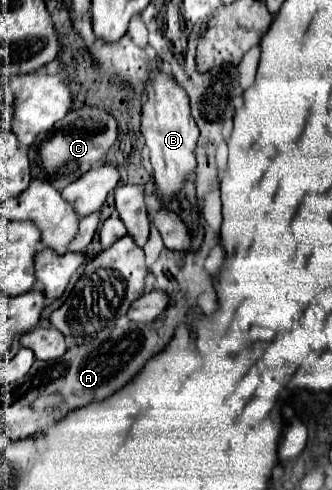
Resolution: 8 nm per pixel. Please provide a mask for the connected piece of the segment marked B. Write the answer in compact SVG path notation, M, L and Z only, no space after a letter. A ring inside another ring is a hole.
M156 66L150 68L146 74L144 94L146 102L142 102L140 112L140 132L150 150L150 162L158 184L158 196L168 200L184 186L186 176L196 168L194 146L198 140L198 126L190 116L190 100L184 88L178 86L178 82L172 78L172 74L162 72Z

